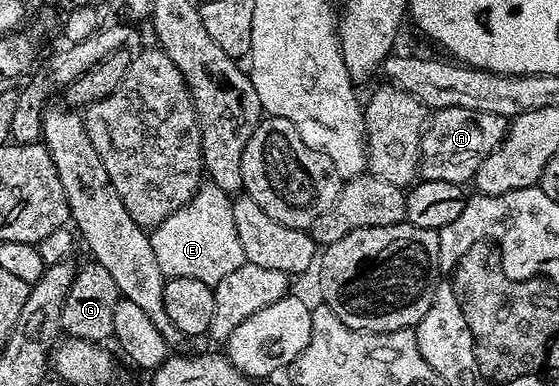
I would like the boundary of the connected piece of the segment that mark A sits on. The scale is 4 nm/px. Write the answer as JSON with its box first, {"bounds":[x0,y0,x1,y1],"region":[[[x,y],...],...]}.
{"bounds":[421,108,510,184],"region":[[[443,108],[434,110],[421,134],[421,179],[468,184],[483,161],[505,140],[510,120],[495,113],[475,112],[473,109]]]}

